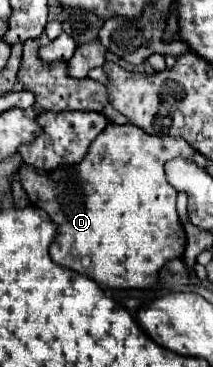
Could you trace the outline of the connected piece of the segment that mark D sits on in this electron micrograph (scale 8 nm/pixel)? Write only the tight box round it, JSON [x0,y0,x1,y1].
[19,125,195,289]

